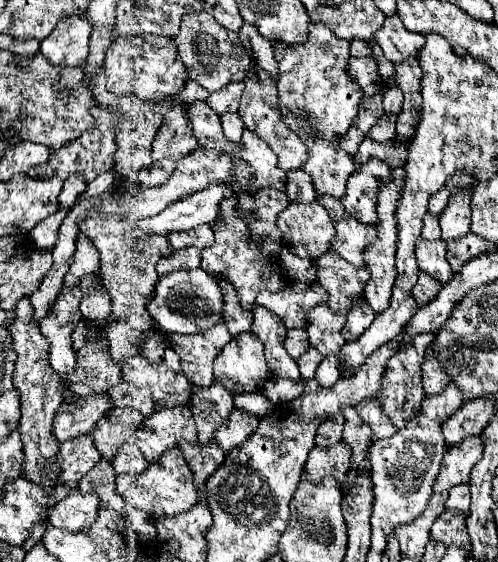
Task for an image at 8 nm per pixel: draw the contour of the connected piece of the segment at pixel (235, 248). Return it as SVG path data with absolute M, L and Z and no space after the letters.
M222 216L214 224L214 234L216 234L216 242L202 250L202 268L214 276L220 276L220 278L226 278L228 282L232 282L240 296L242 308L252 310L254 300L260 290L278 292L284 286L286 276L282 274L280 266L278 264L270 266L270 260L262 256L262 252L256 244L252 244L252 240L248 236L248 226L238 216Z

